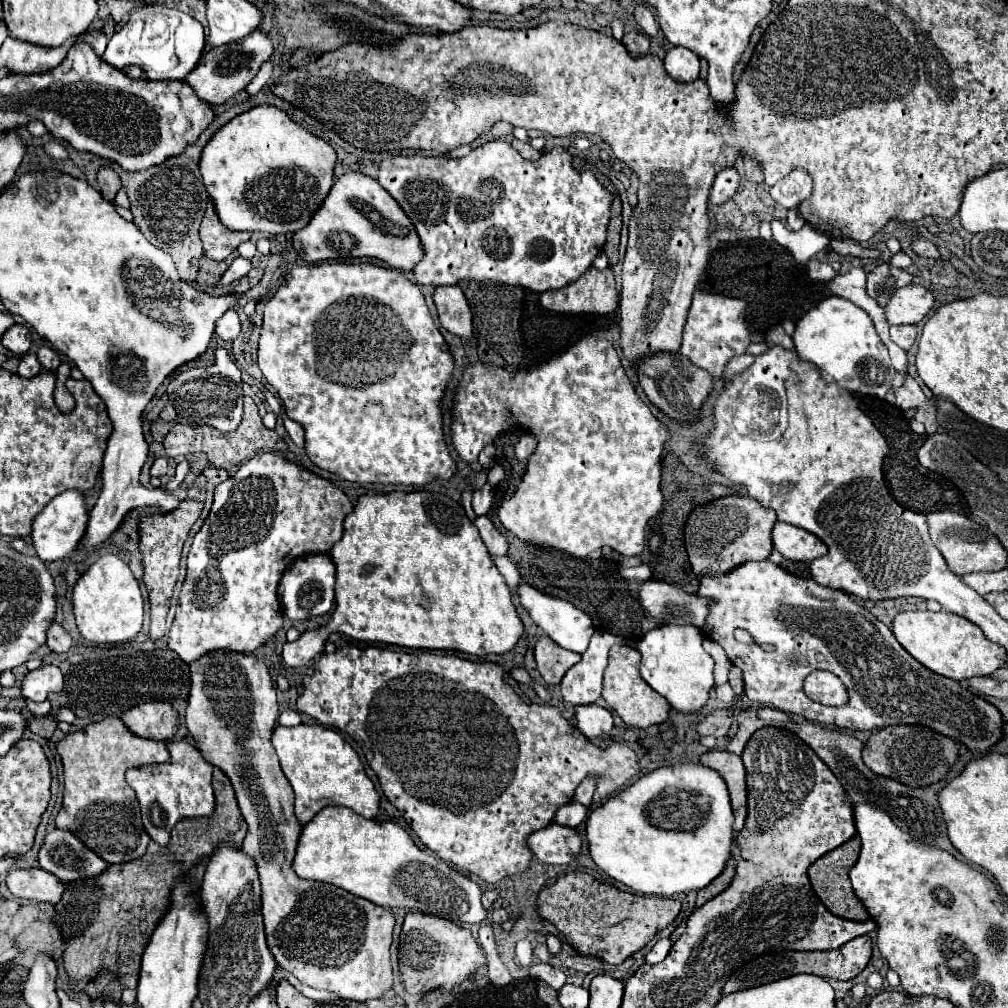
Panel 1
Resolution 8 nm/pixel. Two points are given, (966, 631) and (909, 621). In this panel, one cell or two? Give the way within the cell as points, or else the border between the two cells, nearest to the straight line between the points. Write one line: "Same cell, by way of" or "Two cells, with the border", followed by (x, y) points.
Same cell, by way of (925, 626)

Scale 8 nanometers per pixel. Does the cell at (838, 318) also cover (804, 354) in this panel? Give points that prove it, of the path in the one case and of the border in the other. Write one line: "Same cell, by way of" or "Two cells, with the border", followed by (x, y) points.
Same cell, by way of (833, 333)

